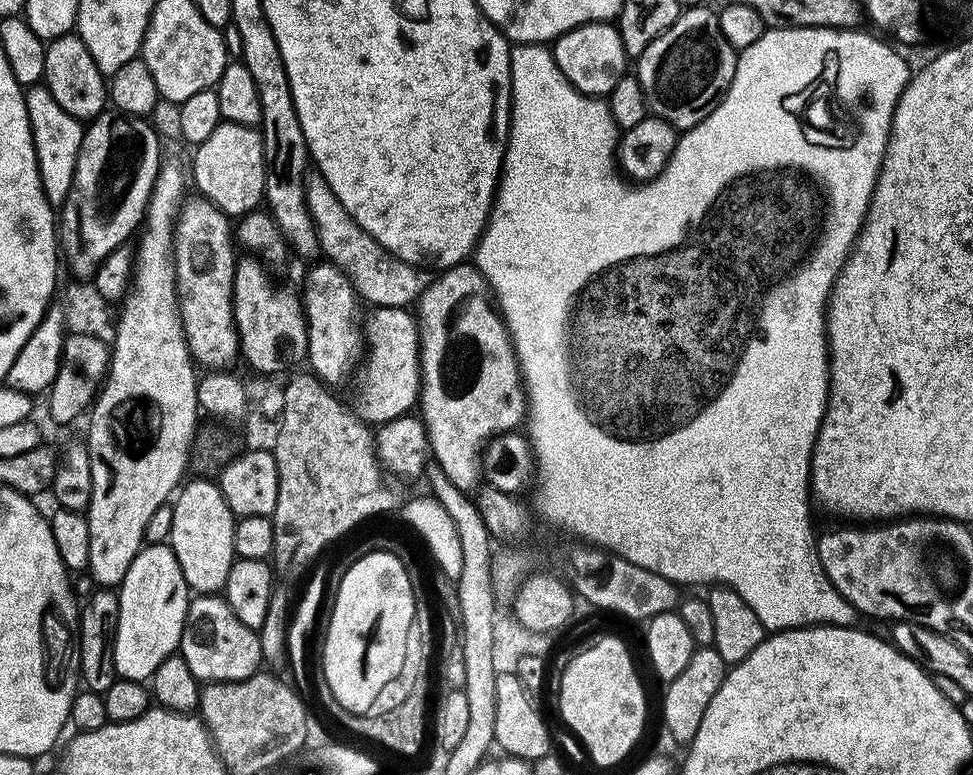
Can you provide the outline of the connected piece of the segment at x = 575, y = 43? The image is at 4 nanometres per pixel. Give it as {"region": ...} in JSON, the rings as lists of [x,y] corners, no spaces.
{"region":[[[609,21],[586,23],[568,31],[567,34],[553,41],[552,53],[567,80],[579,92],[588,96],[607,97],[627,71],[628,57],[622,46],[620,31]]]}

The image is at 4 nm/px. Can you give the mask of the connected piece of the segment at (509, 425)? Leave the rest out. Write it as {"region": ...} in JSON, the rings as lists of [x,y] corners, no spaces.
{"region":[[[465,262],[455,264],[452,268],[443,269],[437,280],[427,281],[426,287],[421,291],[419,300],[414,305],[414,315],[419,324],[419,354],[420,354],[420,395],[418,403],[418,416],[424,423],[425,434],[428,436],[431,455],[441,464],[442,470],[454,486],[463,490],[477,487],[482,476],[482,453],[486,445],[496,437],[506,432],[515,432],[525,423],[528,410],[528,397],[524,394],[524,381],[520,375],[520,364],[516,361],[516,351],[512,339],[508,337],[508,328],[504,325],[504,317],[498,311],[498,305],[492,295],[492,288],[486,278],[480,273],[475,263]]]}

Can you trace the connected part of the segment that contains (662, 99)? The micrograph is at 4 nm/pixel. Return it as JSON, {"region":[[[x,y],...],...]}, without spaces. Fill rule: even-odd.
{"region":[[[685,7],[678,22],[670,26],[640,56],[635,57],[634,75],[644,95],[645,109],[670,122],[677,130],[698,126],[722,102],[734,82],[738,52],[722,32],[719,15],[708,8]]]}

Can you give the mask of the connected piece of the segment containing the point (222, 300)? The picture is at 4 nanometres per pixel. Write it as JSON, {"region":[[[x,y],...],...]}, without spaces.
{"region":[[[196,194],[185,199],[180,205],[180,215],[176,217],[174,229],[174,259],[176,261],[176,295],[180,301],[180,320],[184,323],[184,337],[188,343],[188,353],[193,361],[204,370],[228,370],[238,360],[240,339],[236,333],[232,295],[234,276],[238,263],[238,244],[234,239],[234,224],[218,206],[214,206],[203,196]]]}

